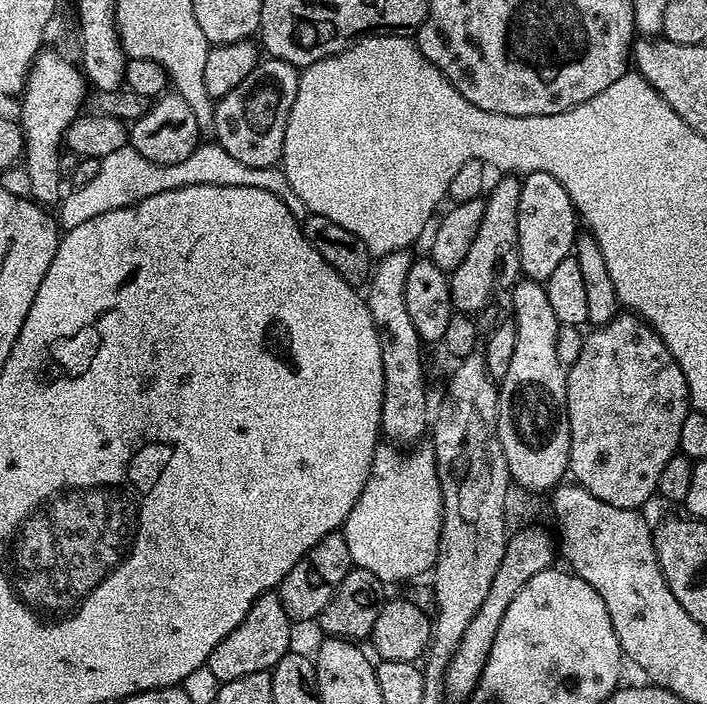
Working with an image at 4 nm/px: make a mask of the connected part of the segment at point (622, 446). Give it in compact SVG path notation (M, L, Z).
M617 314L610 322L593 327L585 335L582 342L582 354L578 354L578 362L567 365L568 385L566 386L566 406L568 407L568 421L570 422L570 454L568 466L570 476L580 487L590 490L594 498L602 498L602 502L610 502L610 506L622 506L623 508L643 509L644 503L651 496L657 495L659 475L666 467L666 462L674 458L680 452L678 434L682 434L682 421L690 410L688 398L688 383L686 374L682 374L682 366L674 362L670 350L662 342L662 338L645 320L641 320L636 314Z

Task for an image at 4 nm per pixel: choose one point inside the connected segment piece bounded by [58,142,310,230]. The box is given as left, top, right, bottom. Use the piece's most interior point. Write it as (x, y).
(124, 178)

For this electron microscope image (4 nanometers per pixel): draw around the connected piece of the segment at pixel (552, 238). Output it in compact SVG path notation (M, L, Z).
M545 172L523 177L518 198L518 258L527 279L545 282L562 260L573 255L578 235L578 213L567 190Z

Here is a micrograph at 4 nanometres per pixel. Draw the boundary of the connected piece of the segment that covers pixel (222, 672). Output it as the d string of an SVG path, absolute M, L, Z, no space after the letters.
M275 591L264 592L250 606L246 618L242 618L242 622L214 646L206 666L210 674L222 682L269 671L293 647L292 628L293 621L288 619L279 595Z

